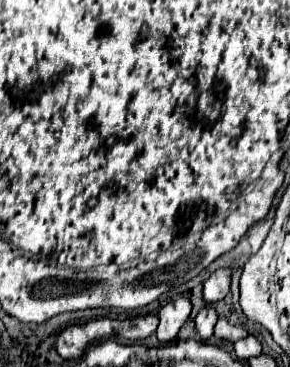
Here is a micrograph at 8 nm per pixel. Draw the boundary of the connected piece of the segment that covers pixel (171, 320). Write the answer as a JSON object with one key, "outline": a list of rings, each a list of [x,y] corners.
{"outline":[[[178,297],[176,301],[170,301],[168,305],[164,305],[158,313],[160,317],[160,325],[156,329],[158,339],[162,343],[170,343],[178,335],[186,319],[190,317],[190,311],[192,311],[192,303],[188,297]]]}

